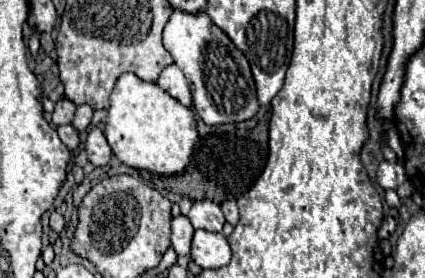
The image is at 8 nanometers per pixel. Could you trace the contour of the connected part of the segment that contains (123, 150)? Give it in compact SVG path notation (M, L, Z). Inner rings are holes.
M123 73L111 93L105 137L121 163L149 173L175 175L191 161L197 143L197 121L191 109L175 101L157 83L147 83L133 73Z

